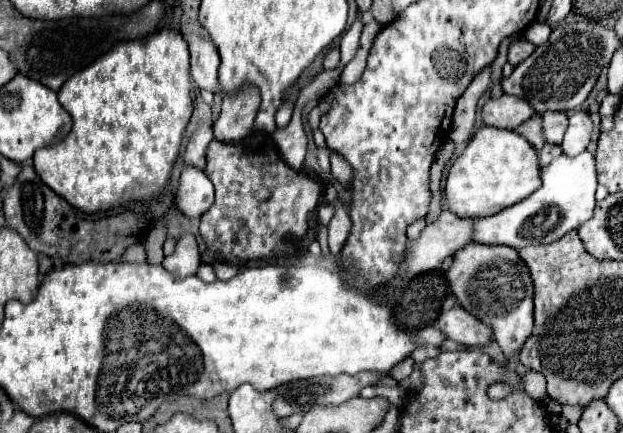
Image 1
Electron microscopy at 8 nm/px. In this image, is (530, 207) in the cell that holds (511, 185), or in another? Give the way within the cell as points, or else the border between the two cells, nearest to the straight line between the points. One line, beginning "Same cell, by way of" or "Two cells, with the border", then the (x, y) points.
Two cells, with the border (474, 219), (498, 214), (505, 210), (505, 208), (510, 208), (513, 204), (529, 198), (533, 192), (536, 192), (541, 187), (540, 169)

